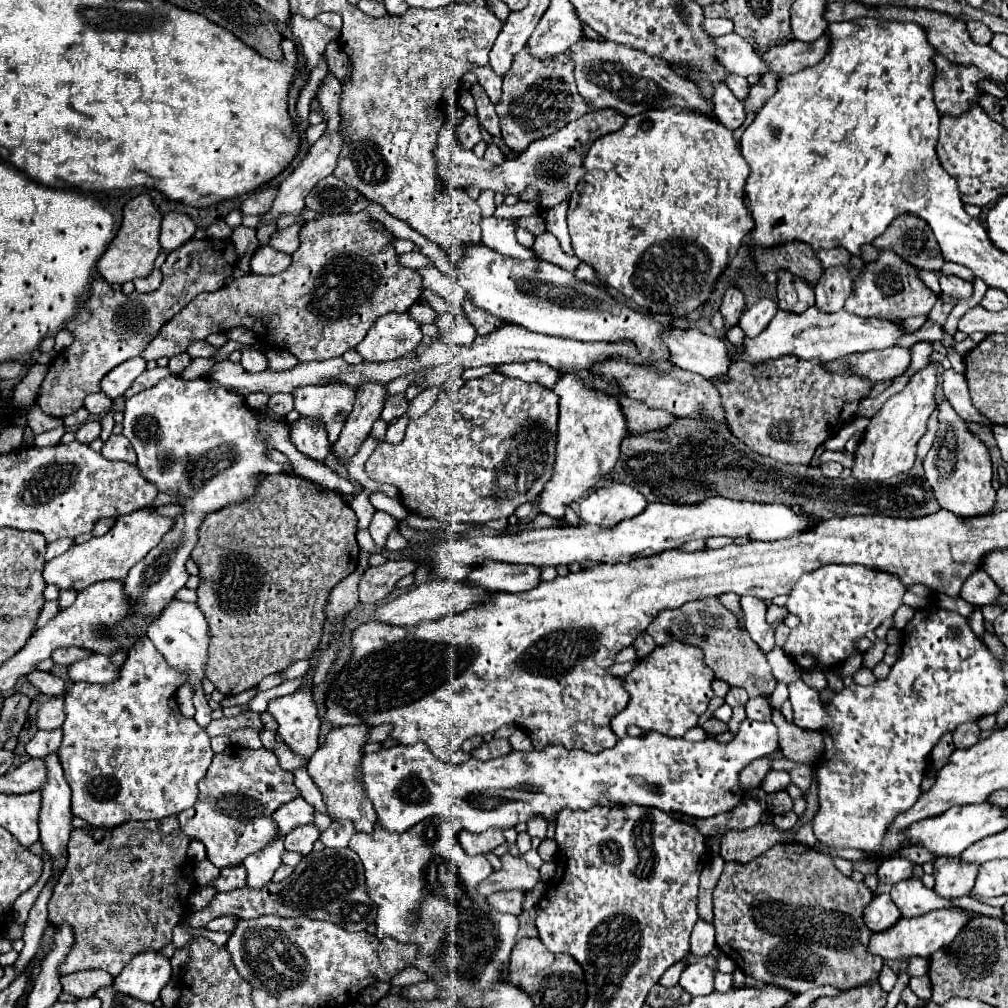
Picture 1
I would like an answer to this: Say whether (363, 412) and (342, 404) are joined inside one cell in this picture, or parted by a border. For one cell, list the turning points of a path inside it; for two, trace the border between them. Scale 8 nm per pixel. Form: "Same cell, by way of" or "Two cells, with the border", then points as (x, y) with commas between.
Two cells, with the border (332, 445), (339, 439), (339, 434), (342, 433), (342, 429), (345, 427), (353, 411), (358, 388)

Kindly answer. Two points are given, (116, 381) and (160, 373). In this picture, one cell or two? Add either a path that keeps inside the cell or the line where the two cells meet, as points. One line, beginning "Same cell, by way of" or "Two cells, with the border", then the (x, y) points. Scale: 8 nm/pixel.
Two cells, with the border (124, 396), (125, 392), (133, 385), (133, 382), (146, 369)

